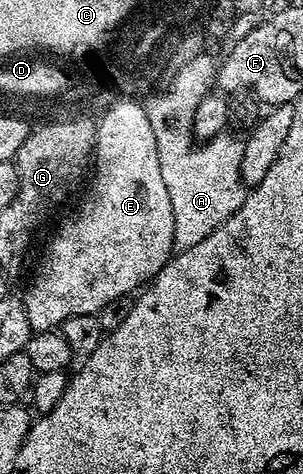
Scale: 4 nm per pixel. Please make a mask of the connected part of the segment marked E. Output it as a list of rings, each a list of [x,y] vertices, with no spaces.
[[[119,99],[111,104],[110,108],[97,120],[95,163],[91,168],[93,185],[90,186],[85,201],[78,206],[77,213],[50,238],[49,245],[46,246],[45,253],[41,256],[41,265],[34,270],[33,281],[30,282],[29,289],[23,292],[27,322],[31,322],[34,332],[51,332],[60,329],[61,323],[67,318],[75,318],[75,314],[96,314],[103,306],[107,306],[107,302],[115,302],[115,298],[123,298],[136,293],[142,286],[150,283],[174,255],[175,214],[171,210],[171,194],[167,194],[167,186],[163,183],[163,170],[159,170],[159,150],[155,146],[155,130],[151,130],[151,122],[147,118],[144,107],[123,104]]]

